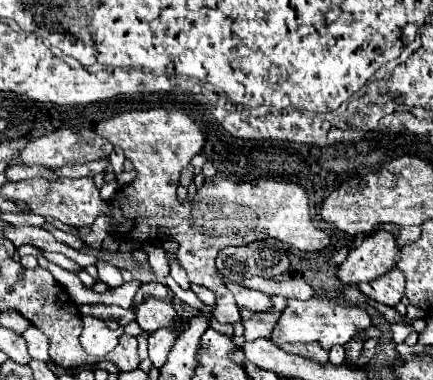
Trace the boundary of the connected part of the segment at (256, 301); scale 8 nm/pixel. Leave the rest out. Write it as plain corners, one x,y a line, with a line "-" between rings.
228,282
228,290
232,292
240,310
246,308
252,312
264,312
270,306
270,296
266,296
264,292
250,290
250,288
244,288
244,286
234,284
234,282

